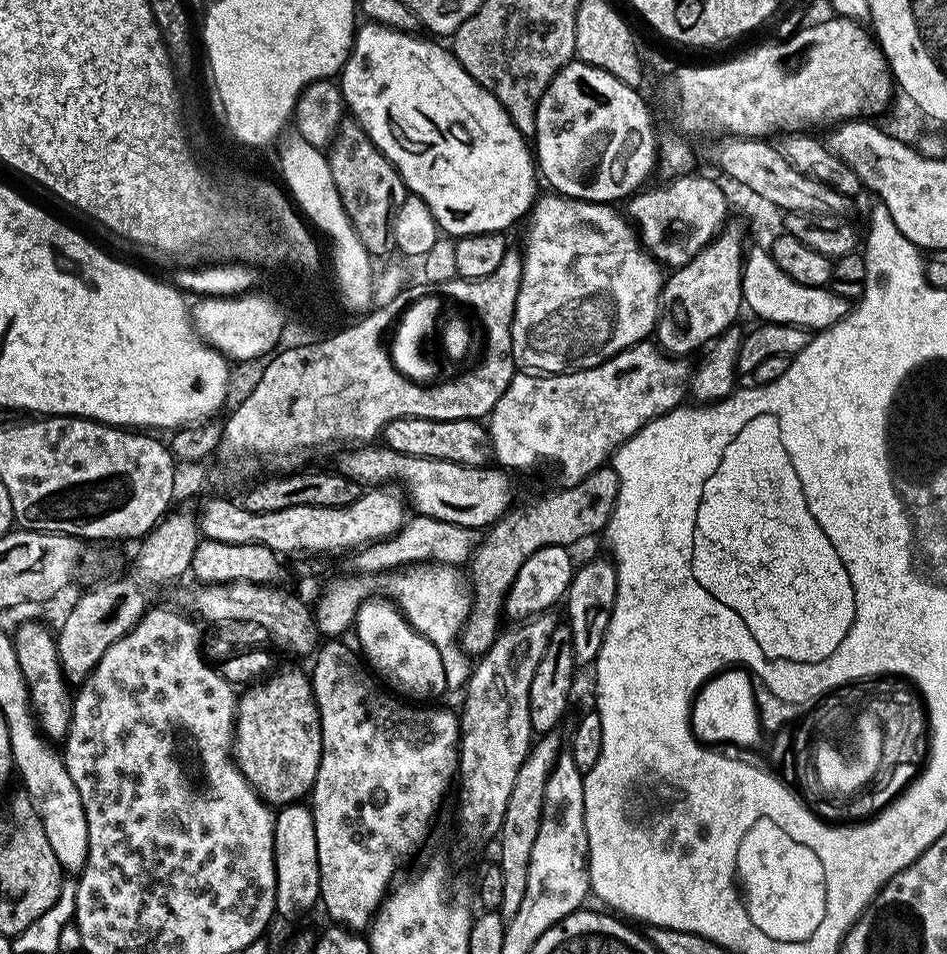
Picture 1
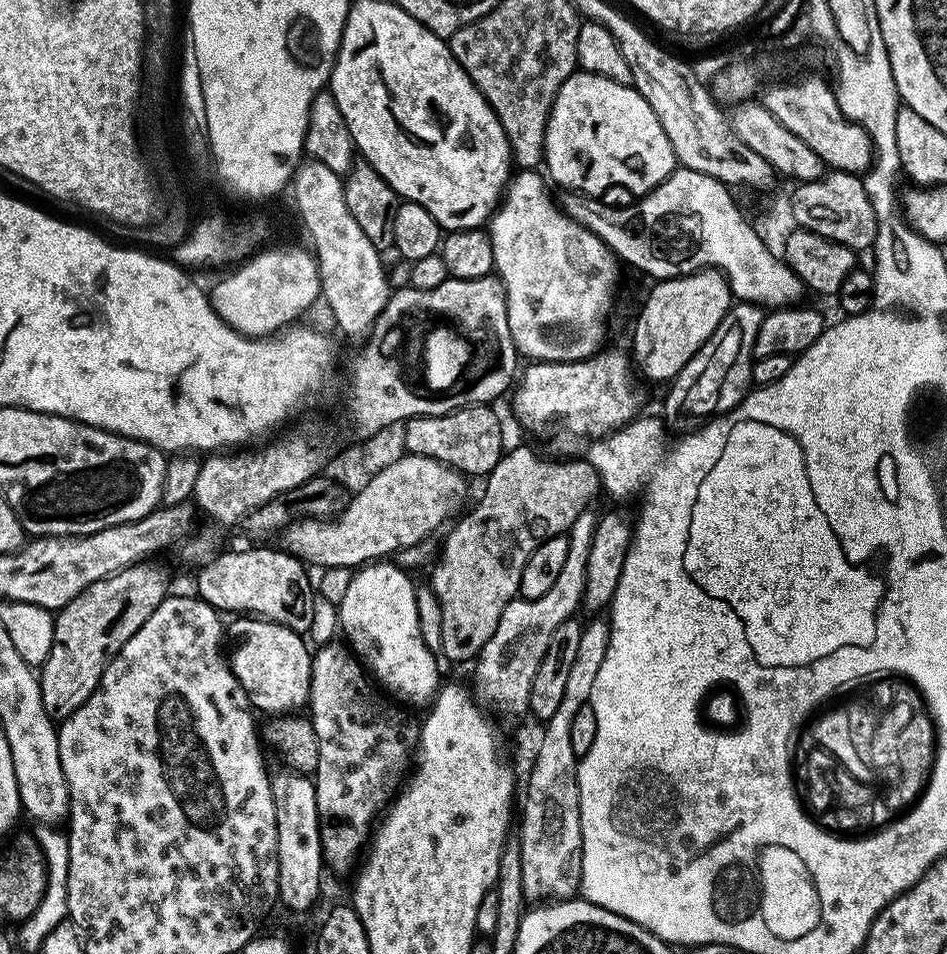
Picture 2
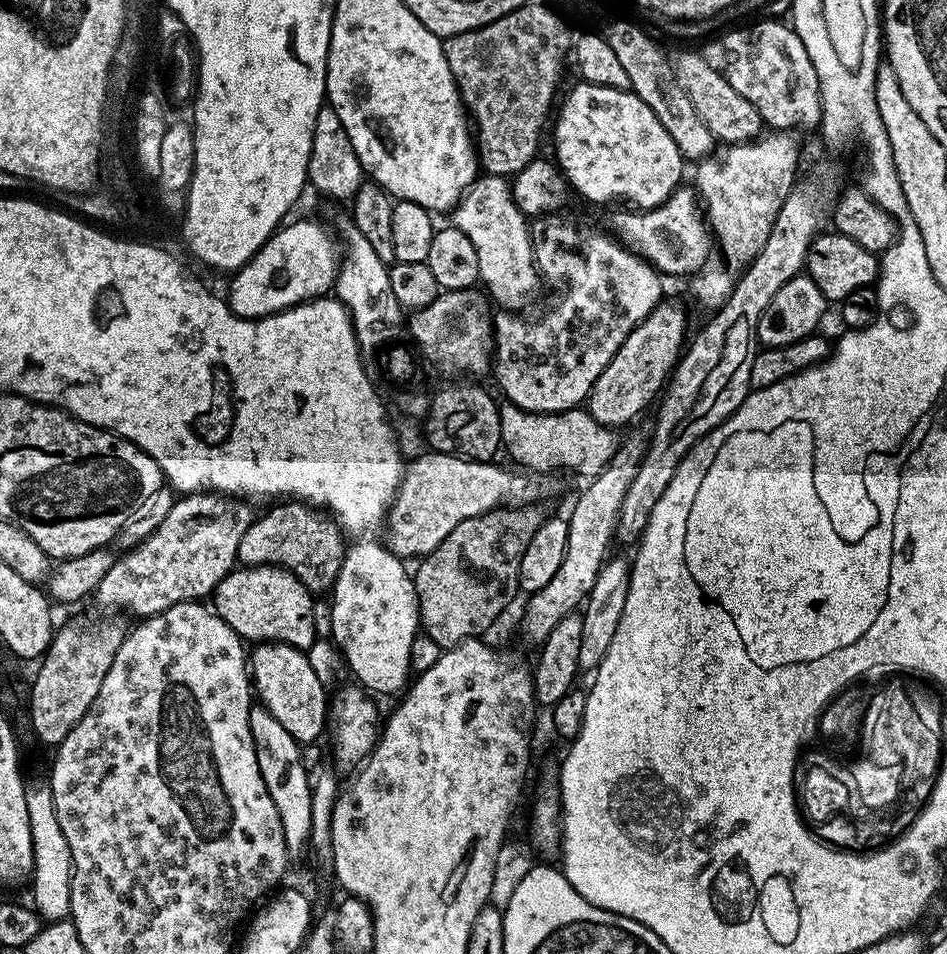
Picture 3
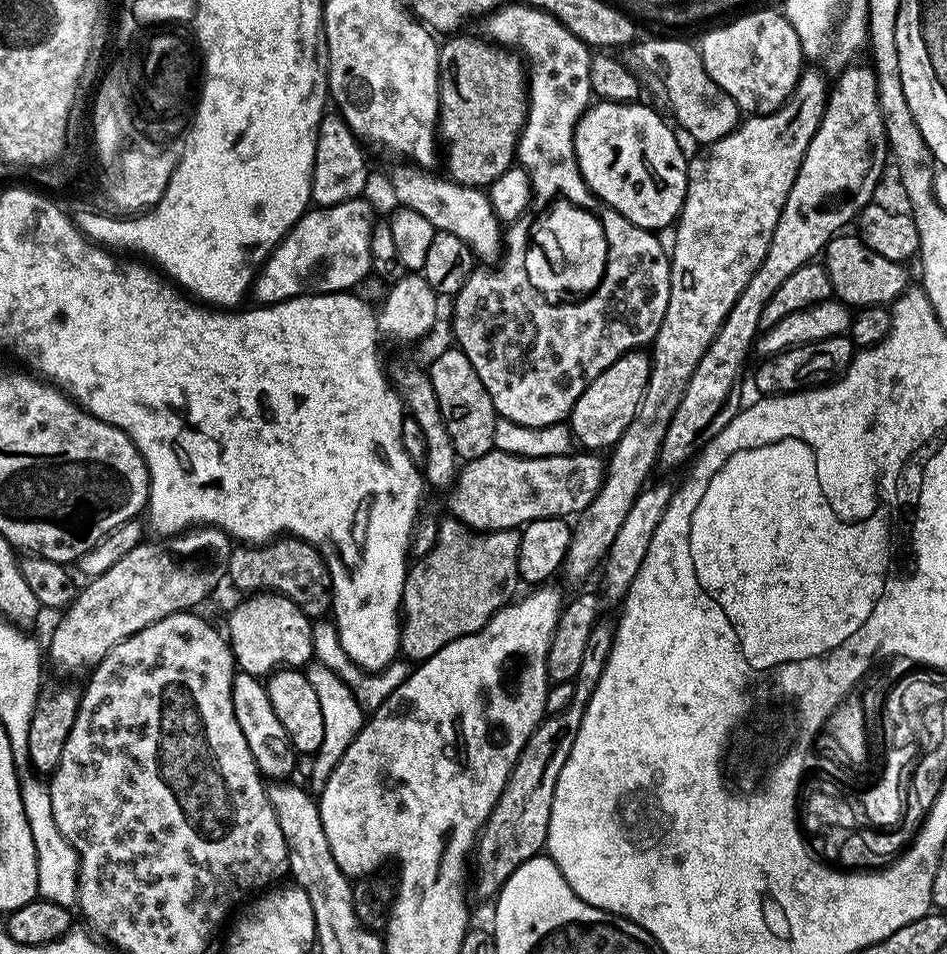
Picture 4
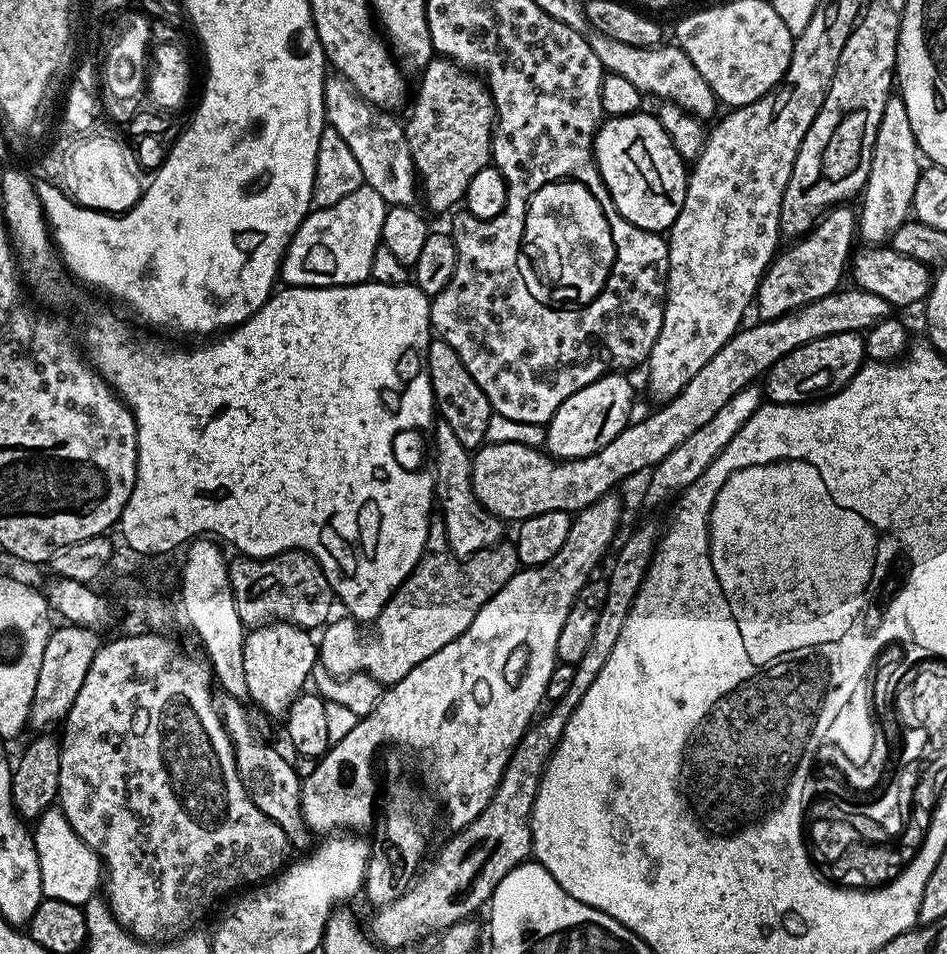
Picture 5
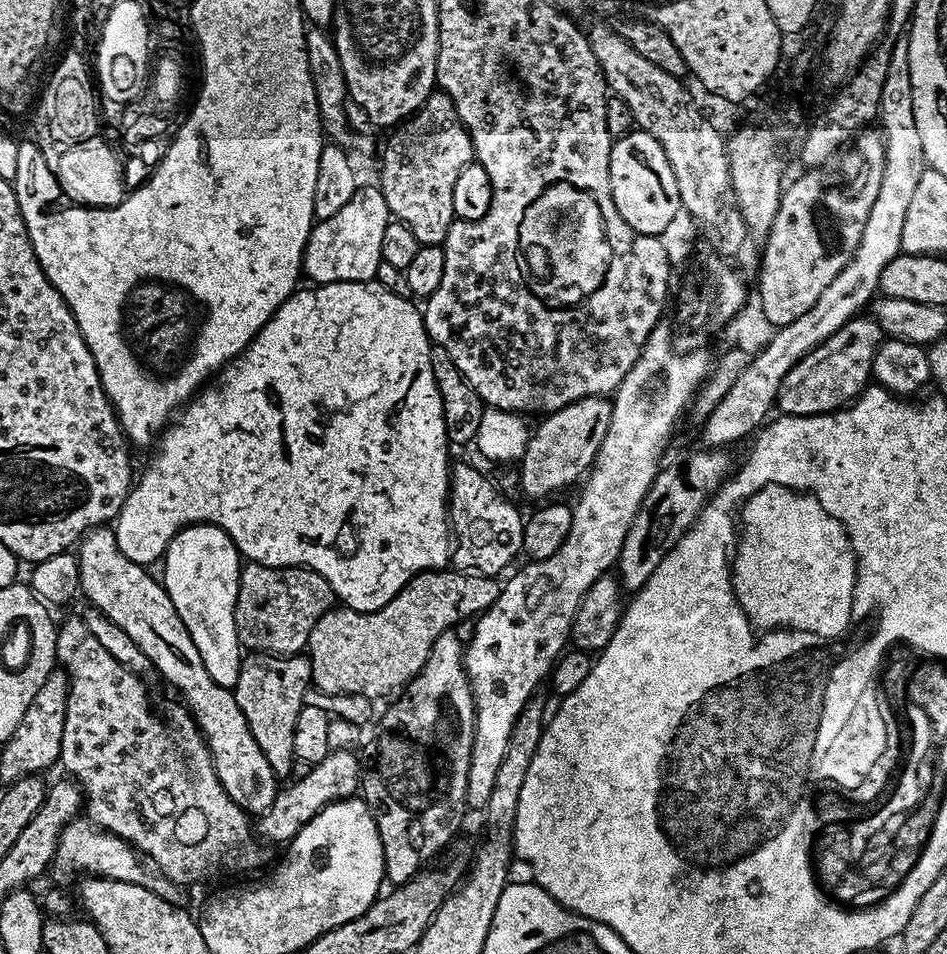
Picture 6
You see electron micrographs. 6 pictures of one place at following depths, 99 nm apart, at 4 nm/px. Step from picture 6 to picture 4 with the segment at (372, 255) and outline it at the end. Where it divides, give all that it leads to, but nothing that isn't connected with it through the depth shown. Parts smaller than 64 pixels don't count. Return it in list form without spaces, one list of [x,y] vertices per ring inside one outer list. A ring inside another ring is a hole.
[[[357,198],[329,208],[316,206],[305,212],[260,265],[250,289],[251,295],[256,295],[255,303],[260,306],[277,304],[303,296],[309,289],[316,294],[355,289],[355,284],[357,287],[374,268],[370,254],[374,217],[366,201]],[[311,284],[312,288],[308,288]]]

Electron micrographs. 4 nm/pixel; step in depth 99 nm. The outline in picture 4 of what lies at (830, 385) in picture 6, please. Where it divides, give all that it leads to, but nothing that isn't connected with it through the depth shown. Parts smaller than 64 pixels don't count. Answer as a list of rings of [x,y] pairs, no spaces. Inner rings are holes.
[[[847,334],[822,338],[820,341],[812,341],[809,344],[794,345],[785,349],[784,352],[774,353],[772,356],[765,356],[756,368],[757,393],[764,396],[779,396],[785,392],[802,392],[805,388],[818,388],[821,384],[831,384],[833,380],[848,368],[854,355],[854,345],[851,336]]]

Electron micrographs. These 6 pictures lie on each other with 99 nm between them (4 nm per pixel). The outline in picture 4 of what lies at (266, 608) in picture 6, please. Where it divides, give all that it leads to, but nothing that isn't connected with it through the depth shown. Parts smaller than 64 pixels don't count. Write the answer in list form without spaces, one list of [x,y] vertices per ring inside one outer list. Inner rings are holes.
[[[285,535],[269,543],[259,546],[236,546],[228,556],[226,569],[227,579],[232,579],[236,588],[241,588],[241,593],[255,594],[258,592],[277,592],[290,598],[310,618],[324,618],[329,615],[332,607],[332,579],[328,573],[326,562],[320,557],[320,551],[313,544],[305,540],[298,540],[295,536]]]

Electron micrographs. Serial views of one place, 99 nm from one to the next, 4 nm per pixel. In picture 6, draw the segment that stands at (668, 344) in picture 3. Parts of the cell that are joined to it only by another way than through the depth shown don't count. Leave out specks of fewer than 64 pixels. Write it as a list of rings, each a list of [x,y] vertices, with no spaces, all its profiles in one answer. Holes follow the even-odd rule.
[[[587,396],[562,406],[557,412],[547,413],[529,435],[522,457],[524,465],[520,468],[521,490],[528,496],[548,496],[576,479],[579,481],[596,463],[606,430],[610,430],[611,414],[612,400],[608,396]]]

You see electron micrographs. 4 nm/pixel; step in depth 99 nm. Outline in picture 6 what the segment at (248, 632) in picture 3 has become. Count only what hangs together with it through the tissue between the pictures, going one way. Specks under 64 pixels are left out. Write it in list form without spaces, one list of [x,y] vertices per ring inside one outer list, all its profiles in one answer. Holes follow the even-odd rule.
[[[252,652],[240,661],[240,673],[235,686],[236,701],[258,742],[258,750],[266,754],[266,762],[277,777],[292,775],[294,754],[294,726],[304,708],[304,695],[312,684],[312,664],[307,655],[273,656],[266,652]]]

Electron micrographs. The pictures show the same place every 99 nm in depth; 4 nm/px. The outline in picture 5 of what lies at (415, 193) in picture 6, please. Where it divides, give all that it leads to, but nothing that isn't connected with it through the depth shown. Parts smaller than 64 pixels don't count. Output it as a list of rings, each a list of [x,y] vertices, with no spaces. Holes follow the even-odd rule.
[[[433,58],[424,65],[420,76],[420,89],[416,92],[416,101],[412,104],[412,113],[404,124],[404,137],[410,146],[412,161],[416,167],[416,175],[422,181],[422,200],[425,200],[436,212],[444,212],[447,208],[452,208],[455,204],[459,205],[466,194],[466,186],[470,186],[470,178],[478,174],[478,170],[489,167],[492,164],[492,130],[496,122],[496,107],[492,101],[492,93],[488,91],[488,85],[477,73],[460,67],[455,60],[445,60],[443,58]]]

